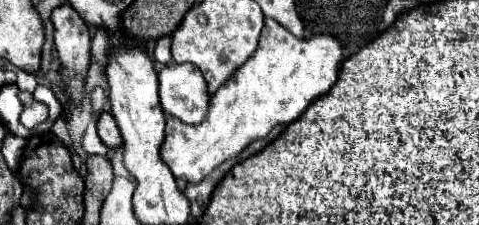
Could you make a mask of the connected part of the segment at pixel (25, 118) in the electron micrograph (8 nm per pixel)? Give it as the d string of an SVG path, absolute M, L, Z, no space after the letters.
M22 92L19 98L24 104L24 111L22 111L22 123L26 127L36 127L38 123L44 123L44 119L48 117L48 107L44 107L44 103L36 103L32 94Z

